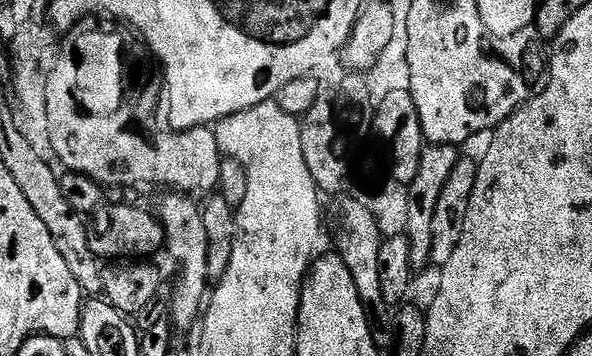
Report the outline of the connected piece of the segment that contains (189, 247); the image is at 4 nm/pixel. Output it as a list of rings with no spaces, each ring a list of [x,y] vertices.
[[[177,191],[167,192],[167,197],[162,201],[160,220],[164,230],[164,245],[176,260],[182,261],[182,278],[176,282],[173,301],[169,309],[169,320],[173,328],[180,331],[198,321],[202,313],[202,300],[206,297],[206,285],[210,281],[208,275],[208,231],[202,222],[201,208],[196,204],[195,198],[183,195]]]

